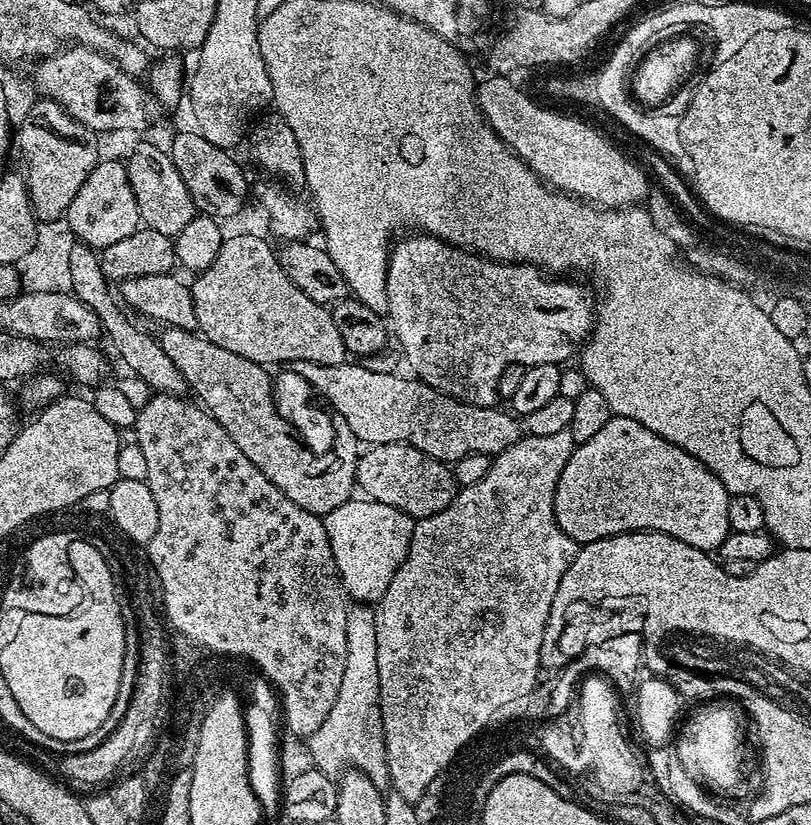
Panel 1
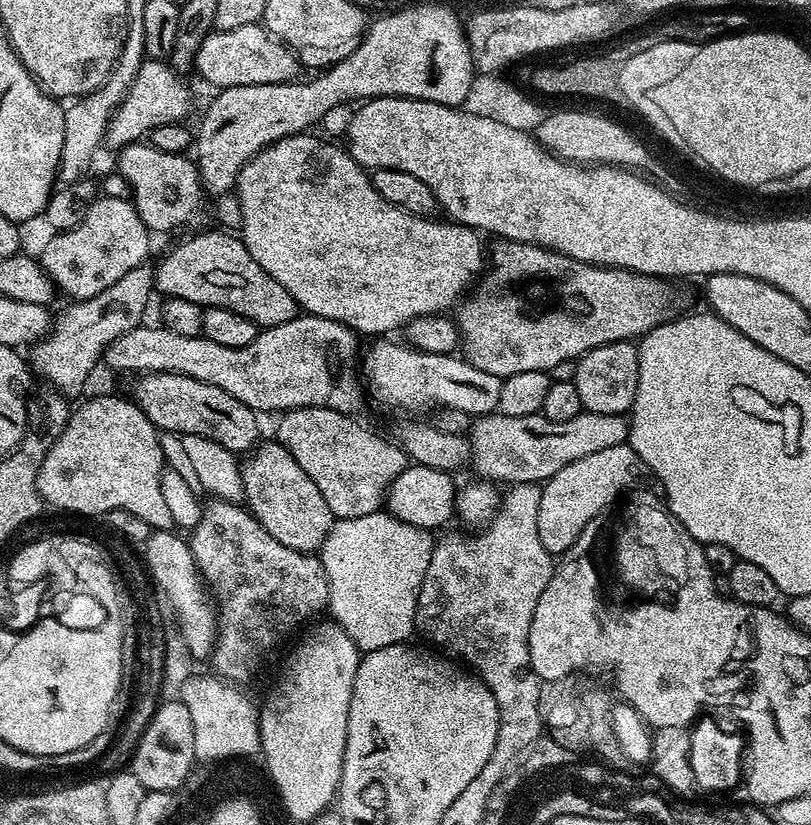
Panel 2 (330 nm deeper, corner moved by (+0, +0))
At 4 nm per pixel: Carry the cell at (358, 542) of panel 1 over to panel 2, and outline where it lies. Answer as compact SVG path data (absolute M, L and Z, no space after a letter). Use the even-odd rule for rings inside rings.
M386 510L333 523L318 553L328 579L328 608L331 619L350 634L361 653L413 639L418 594L433 543L429 529L410 526Z

